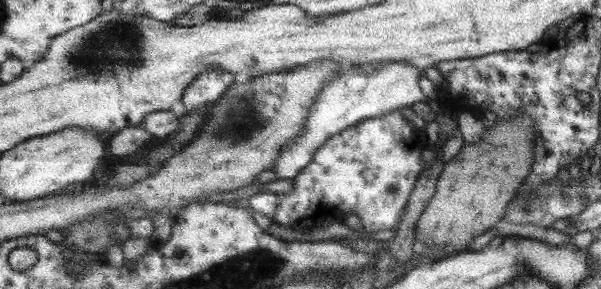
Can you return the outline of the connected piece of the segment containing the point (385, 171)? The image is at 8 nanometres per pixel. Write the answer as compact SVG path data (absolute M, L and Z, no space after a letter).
M401 110L362 120L330 136L313 153L312 159L301 169L300 173L293 177L293 190L290 193L280 194L281 198L276 204L271 221L283 228L303 232L305 227L318 227L324 221L343 222L350 211L358 217L364 231L372 233L392 229L395 223L400 221L404 213L403 207L421 171L419 153L431 146L424 135L414 133L414 129L400 117Z

